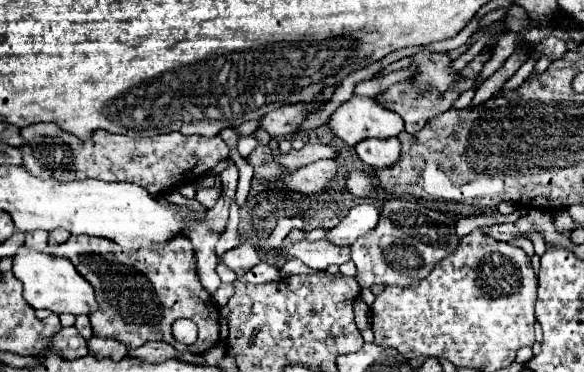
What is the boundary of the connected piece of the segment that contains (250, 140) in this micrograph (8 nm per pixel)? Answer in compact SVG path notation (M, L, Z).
M247 135L247 137L241 137L237 145L239 145L239 153L241 153L241 157L247 159L247 155L251 155L251 151L255 151L257 141L255 141L253 135Z

